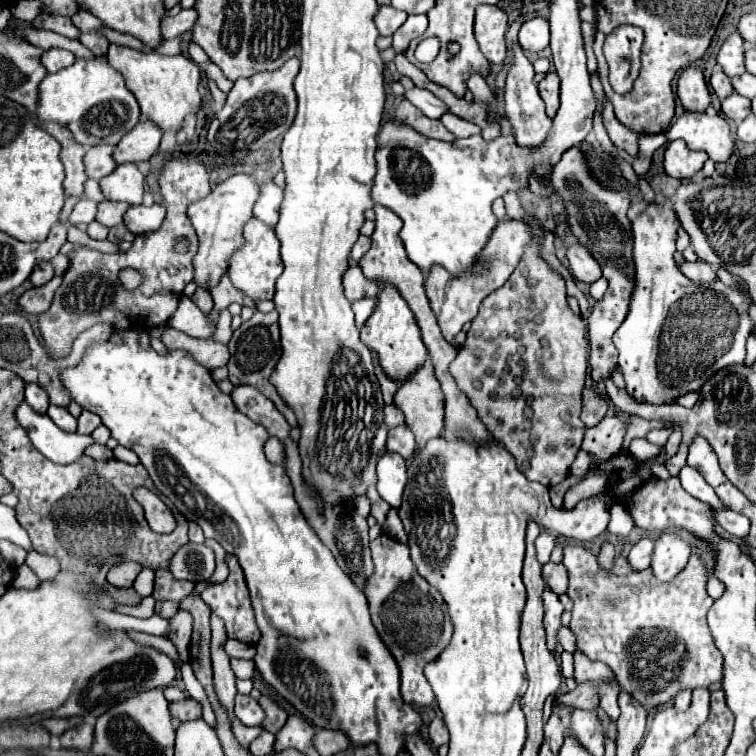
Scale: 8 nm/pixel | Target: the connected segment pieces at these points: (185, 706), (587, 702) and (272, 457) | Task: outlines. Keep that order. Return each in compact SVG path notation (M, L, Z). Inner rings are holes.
M194 698L170 704L170 714L172 718L180 720L180 722L188 722L188 720L196 720L202 718L202 704L196 702Z
M590 681L583 682L578 684L573 691L556 696L556 700L562 702L562 704L570 704L574 708L594 710L599 705L597 686Z
M268 438L266 444L264 444L264 452L266 452L266 458L272 464L282 464L284 462L284 448L282 448L278 438Z

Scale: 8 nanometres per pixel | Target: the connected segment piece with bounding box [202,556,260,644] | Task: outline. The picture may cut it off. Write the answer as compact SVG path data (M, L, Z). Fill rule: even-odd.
M228 556L226 564L230 568L226 582L208 586L202 592L202 600L224 620L228 638L256 644L260 640L260 630L254 620L254 610L242 568L234 556Z

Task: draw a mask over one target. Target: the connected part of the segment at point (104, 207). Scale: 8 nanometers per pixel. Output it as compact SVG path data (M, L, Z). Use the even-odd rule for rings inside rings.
M100 202L96 220L104 226L116 226L122 222L122 214L126 212L126 208L128 206L124 202Z

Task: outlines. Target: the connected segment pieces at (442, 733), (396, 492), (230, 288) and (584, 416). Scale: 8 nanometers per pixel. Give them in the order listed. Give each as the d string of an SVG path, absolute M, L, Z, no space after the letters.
M434 718L428 726L428 736L432 740L434 746L442 746L448 742L448 730L446 730L446 724L442 718Z
M386 454L378 460L376 466L378 474L378 494L392 506L400 508L402 504L402 492L408 482L406 474L406 460L400 454Z
M228 274L222 276L222 280L218 280L218 284L216 284L214 288L210 288L210 294L212 294L212 298L214 298L214 310L210 312L210 318L212 318L212 320L218 318L218 312L220 312L222 308L226 308L228 304L232 304L232 302L238 302L238 304L242 304L242 306L254 308L254 302L252 302L242 290L234 288L232 280L228 278Z
M584 388L584 392L582 392L582 414L580 414L580 420L584 422L584 426L592 428L592 426L600 424L600 420L606 416L606 410L608 410L606 400L598 392Z

